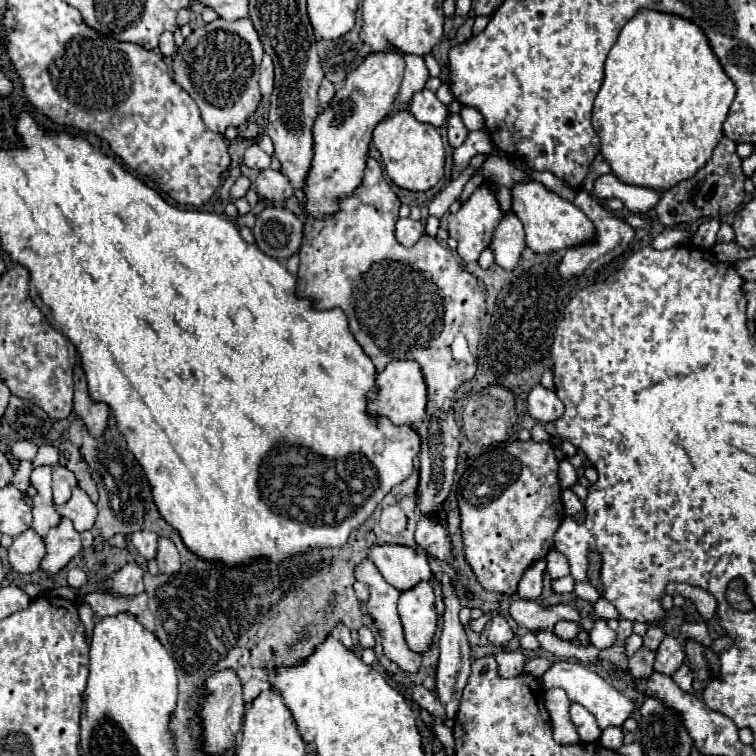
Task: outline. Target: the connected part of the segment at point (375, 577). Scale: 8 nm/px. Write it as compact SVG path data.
M366 559L366 561L362 561L362 563L358 565L356 577L360 577L360 581L364 581L364 583L370 585L370 599L368 599L368 603L366 603L366 609L368 609L368 613L372 615L372 619L376 621L376 627L378 627L378 631L380 631L382 645L384 645L384 655L386 655L390 661L398 663L404 671L410 671L410 673L418 671L418 667L420 667L420 665L418 665L418 663L420 663L420 657L408 649L408 645L406 645L406 641L404 641L404 633L402 633L402 623L400 623L400 617L398 617L398 611L396 611L398 591L384 581L384 577L378 573L378 569L374 567L374 563L372 563L370 559Z

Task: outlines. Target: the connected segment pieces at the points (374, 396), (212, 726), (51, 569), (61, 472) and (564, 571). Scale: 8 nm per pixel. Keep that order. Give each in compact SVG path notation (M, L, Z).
M390 361L382 373L376 375L376 389L368 393L368 413L376 417L388 417L394 425L416 425L426 415L426 383L416 361Z
M232 669L220 671L212 677L208 677L206 687L210 695L204 699L202 709L202 727L204 727L204 751L210 755L222 755L226 749L236 745L236 737L242 729L242 717L244 717L244 701L242 701L242 685Z
M62 519L62 523L46 535L46 557L42 559L42 569L48 573L58 573L66 563L82 551L80 533L72 527L70 519Z
M63 466L53 468L52 478L54 503L64 505L72 497L72 491L78 487L78 479L70 469L66 469Z
M552 549L552 551L548 553L546 561L548 561L548 569L546 569L546 571L550 573L550 577L552 577L552 579L560 579L560 577L564 577L564 575L568 575L568 573L570 573L566 557L564 557L562 553L558 553L556 549Z

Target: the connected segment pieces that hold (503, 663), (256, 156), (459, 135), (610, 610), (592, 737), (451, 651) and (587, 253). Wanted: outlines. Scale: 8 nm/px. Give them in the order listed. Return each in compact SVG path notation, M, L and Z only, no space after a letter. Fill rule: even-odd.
M502 651L496 653L496 661L498 661L498 673L502 677L514 677L524 671L524 663L528 661L528 657L520 651Z
M250 145L244 153L244 163L250 169L268 169L270 167L270 155L264 153L258 145Z
M452 101L450 103L450 117L448 117L448 141L452 147L460 147L468 135L468 129L464 127L464 123L460 121L460 109L462 109L462 103L460 101Z
M600 597L598 601L596 601L596 605L594 605L594 609L592 609L592 615L594 615L594 619L618 619L618 611L604 599L604 597Z
M572 703L570 715L572 715L572 723L576 725L576 731L584 743L596 743L600 739L602 729L598 727L598 723L590 711L586 711L578 703Z
M434 573L432 581L440 581L442 583L444 603L446 603L444 629L442 629L442 637L440 637L440 663L438 663L438 675L436 675L436 695L438 695L438 701L446 709L446 715L450 719L454 719L456 713L458 713L458 707L460 707L462 691L464 691L468 675L470 675L470 645L468 645L468 639L466 639L466 631L464 631L464 627L458 621L460 601L454 595L454 589L450 585L450 577L446 573Z
M580 191L576 195L574 203L588 215L588 219L592 219L592 223L596 227L596 235L594 235L594 241L592 243L588 241L588 243L582 243L582 245L576 245L576 247L566 249L566 253L564 253L562 261L560 261L560 267L558 267L558 271L560 271L560 275L564 279L578 277L578 275L588 275L588 273L596 271L600 265L610 263L612 259L620 257L626 251L626 247L630 245L630 241L634 239L634 229L624 219L618 219L608 207L600 205L600 201L594 199L590 193Z

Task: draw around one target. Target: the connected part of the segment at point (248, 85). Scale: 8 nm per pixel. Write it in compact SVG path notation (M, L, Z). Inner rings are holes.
M248 17L236 21L216 19L196 29L172 57L174 81L198 103L206 127L224 135L226 127L246 123L260 103L258 67L262 61L262 43Z

